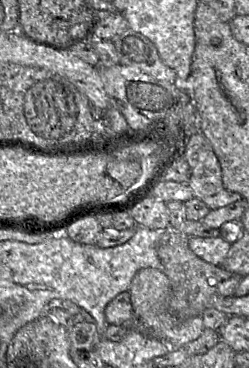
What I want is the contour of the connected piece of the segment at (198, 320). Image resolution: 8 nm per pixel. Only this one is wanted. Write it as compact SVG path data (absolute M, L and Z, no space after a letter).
M144 268L134 276L129 293L133 307L133 319L128 324L138 332L166 342L171 348L181 348L197 339L204 330L202 316L179 320L170 313L171 285L165 273L156 268Z

